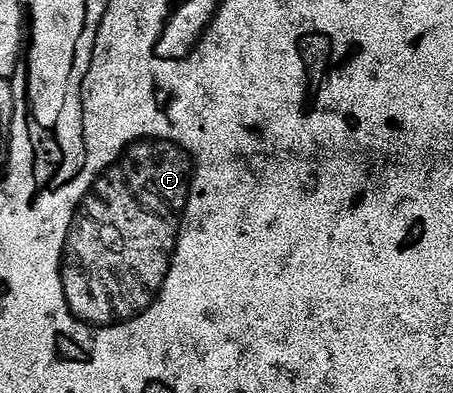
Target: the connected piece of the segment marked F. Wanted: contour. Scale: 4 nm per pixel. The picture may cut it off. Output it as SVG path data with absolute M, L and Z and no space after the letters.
M165 135L129 139L97 175L89 175L81 199L73 203L73 215L69 215L69 227L65 227L65 239L61 239L61 255L57 255L61 299L65 299L65 311L69 311L69 319L77 327L85 327L85 331L117 331L117 327L129 327L129 323L145 319L161 303L161 295L169 287L169 275L173 275L171 267L177 267L177 255L181 255L193 187L197 187L197 155L185 143L165 139Z

